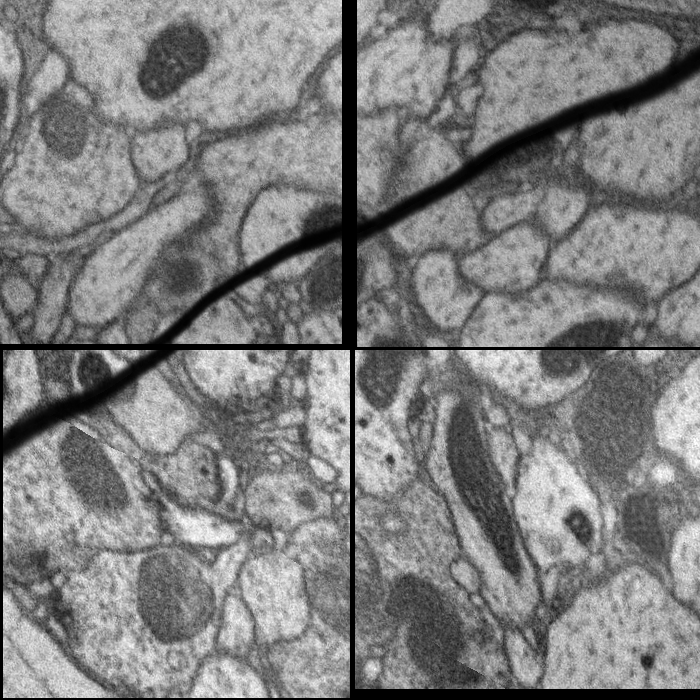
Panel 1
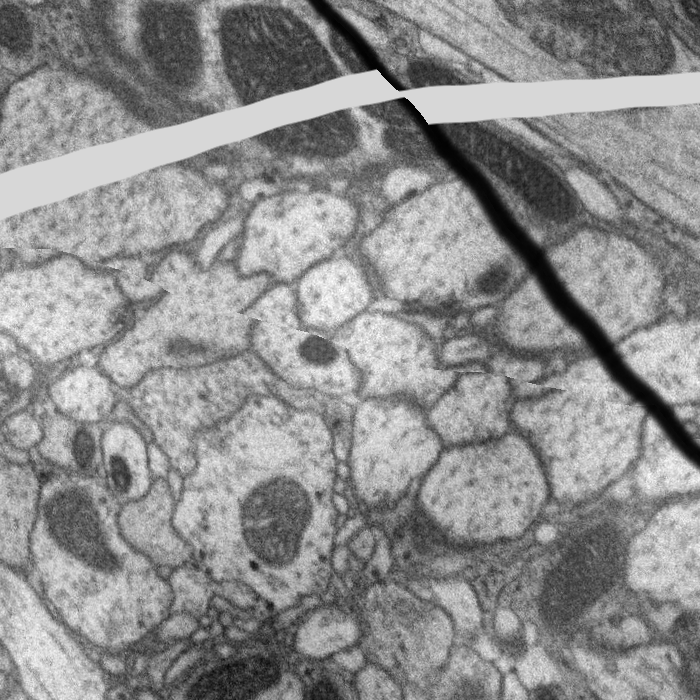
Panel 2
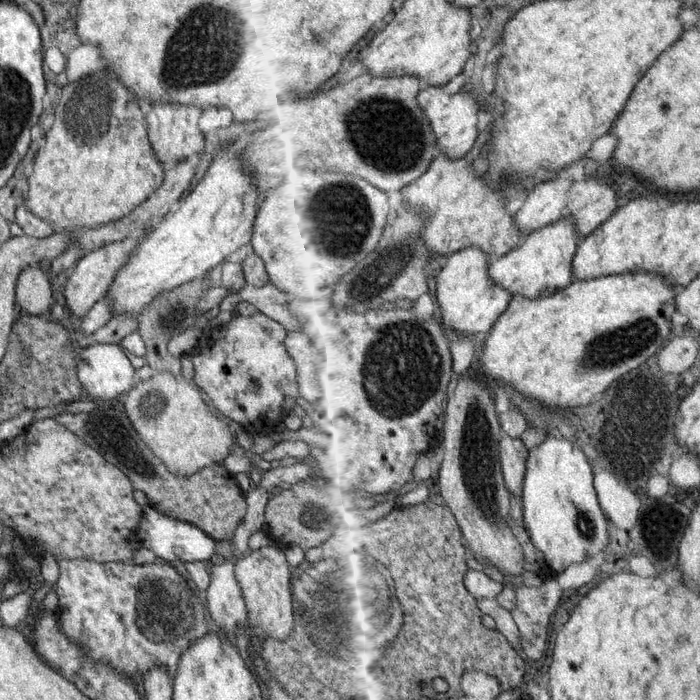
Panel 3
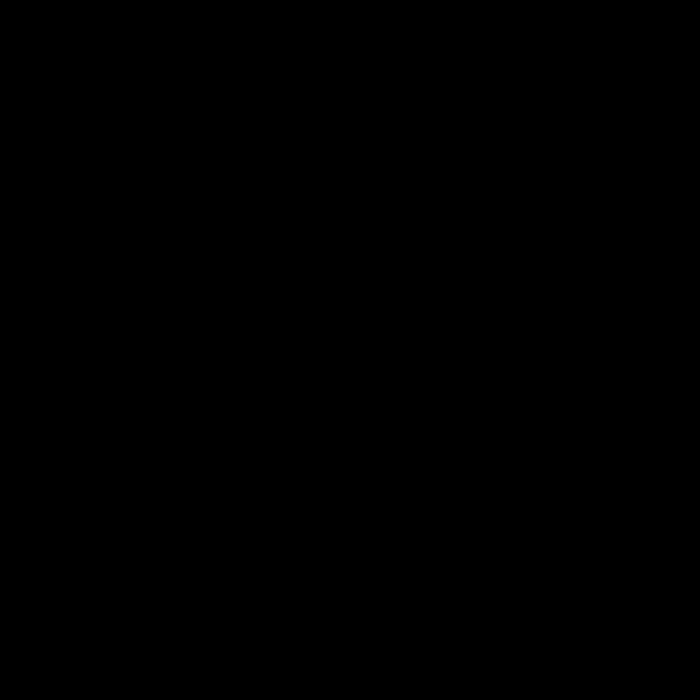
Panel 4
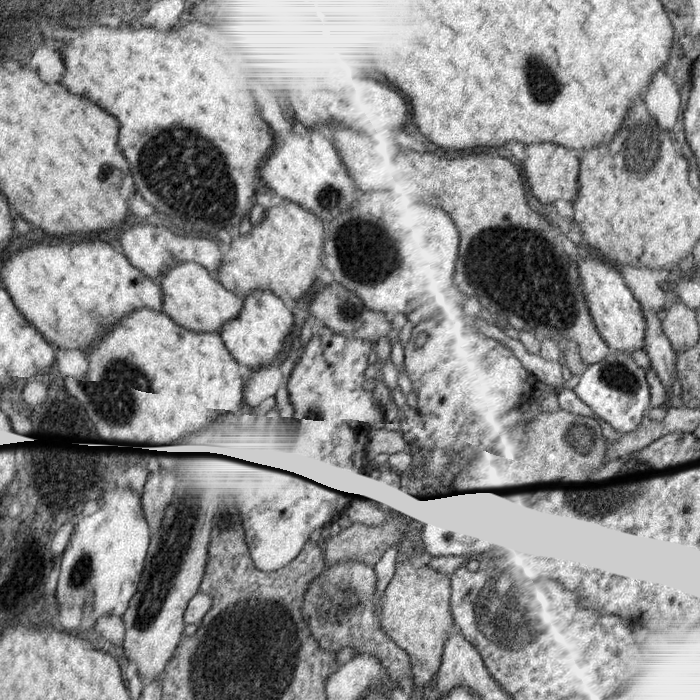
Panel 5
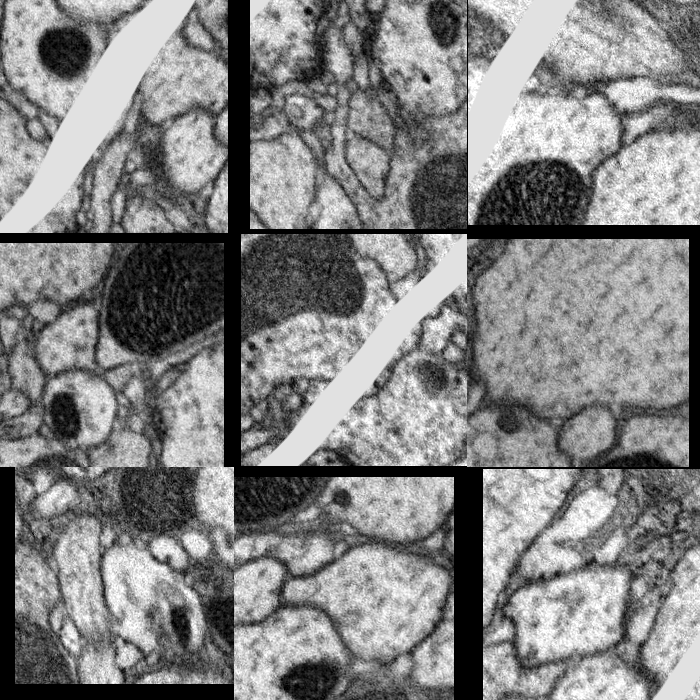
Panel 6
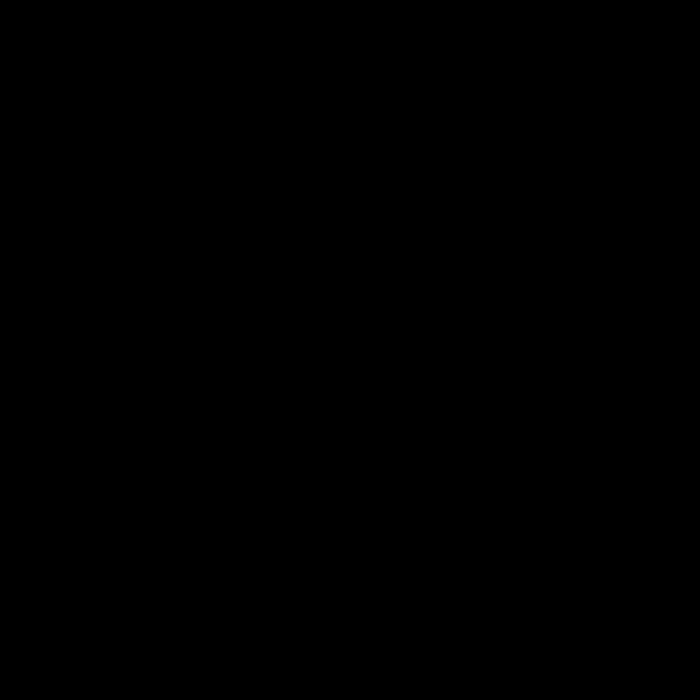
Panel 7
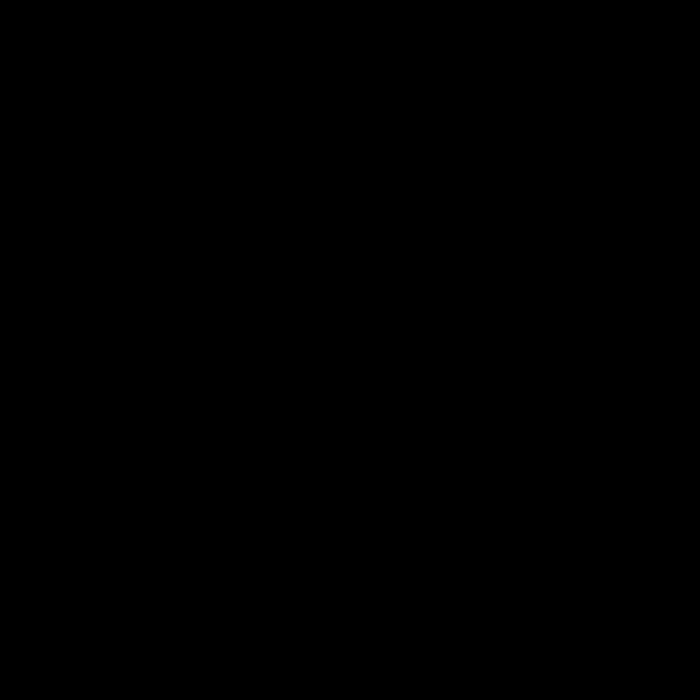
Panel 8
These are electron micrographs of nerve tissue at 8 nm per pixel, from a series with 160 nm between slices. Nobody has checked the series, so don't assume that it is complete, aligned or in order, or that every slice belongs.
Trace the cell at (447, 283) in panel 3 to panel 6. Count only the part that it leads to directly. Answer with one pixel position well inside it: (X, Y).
(191, 158)

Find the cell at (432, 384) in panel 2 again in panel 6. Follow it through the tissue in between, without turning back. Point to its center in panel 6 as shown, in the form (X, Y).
(173, 80)

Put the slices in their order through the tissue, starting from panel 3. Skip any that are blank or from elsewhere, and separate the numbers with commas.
3, 1, 5, 6, 2

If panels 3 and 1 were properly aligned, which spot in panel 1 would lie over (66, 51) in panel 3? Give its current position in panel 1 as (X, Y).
(48, 40)

